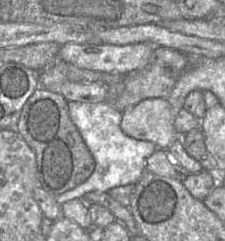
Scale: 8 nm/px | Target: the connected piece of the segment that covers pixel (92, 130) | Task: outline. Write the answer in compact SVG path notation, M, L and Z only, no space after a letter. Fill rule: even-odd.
M69 101L68 110L71 120L95 159L95 169L85 182L72 190L56 195L56 201L62 205L74 198L83 199L90 192L108 192L114 187L135 185L146 170L147 159L157 149L156 145L150 141L127 136L120 126L122 112L106 102Z

